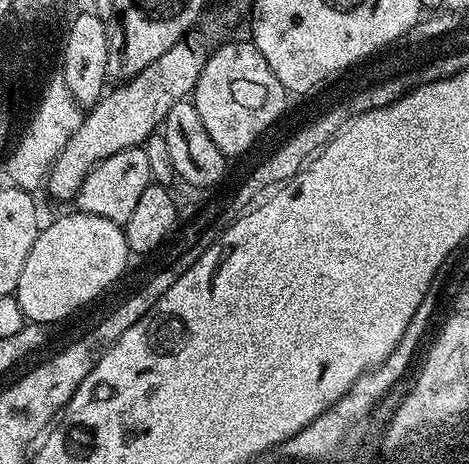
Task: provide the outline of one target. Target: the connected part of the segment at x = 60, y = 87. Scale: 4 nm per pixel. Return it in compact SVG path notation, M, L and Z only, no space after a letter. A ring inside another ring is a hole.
M56 74L56 77L50 79L44 92L14 154L9 156L6 164L11 179L9 181L15 187L31 192L36 192L39 187L40 189L43 187L53 162L65 148L66 142L73 136L74 131L78 130L84 117L81 107L70 94L63 75ZM52 94L58 96L51 98Z

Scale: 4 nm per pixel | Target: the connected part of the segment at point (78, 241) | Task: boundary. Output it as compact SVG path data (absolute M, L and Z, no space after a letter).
M72 210L69 216L60 216L53 224L45 223L41 227L30 250L30 258L26 258L26 266L22 266L22 278L18 278L14 295L31 323L52 326L55 320L66 319L71 312L90 303L99 292L106 291L123 274L128 259L128 243L121 225L110 222L110 218L98 218L94 214Z

